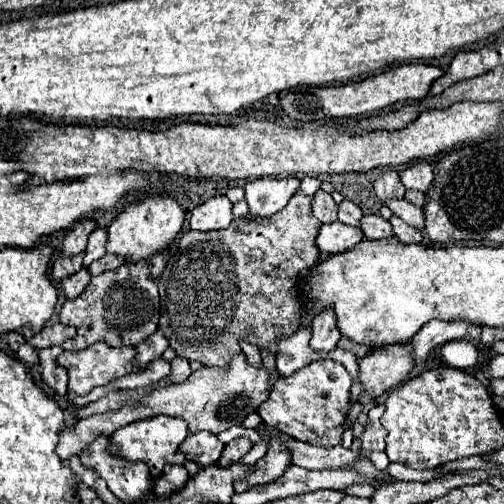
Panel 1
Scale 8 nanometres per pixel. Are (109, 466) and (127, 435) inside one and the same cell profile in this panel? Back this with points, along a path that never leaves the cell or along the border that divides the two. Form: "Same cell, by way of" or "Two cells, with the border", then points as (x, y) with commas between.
Two cells, with the border (109, 437), (113, 455), (116, 455), (119, 459), (124, 459), (127, 463), (144, 463), (153, 478)

